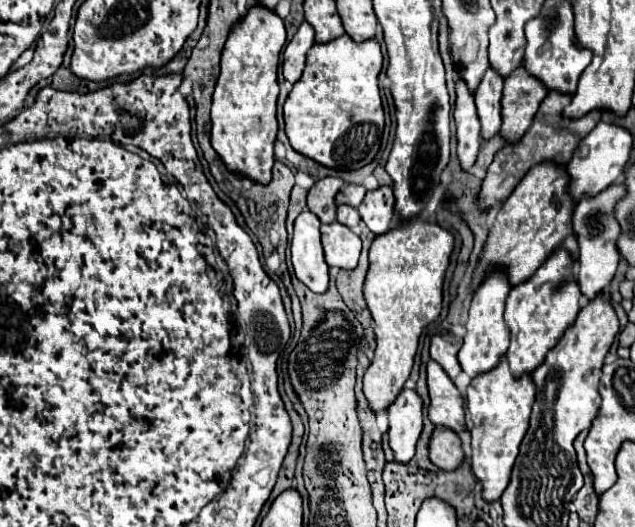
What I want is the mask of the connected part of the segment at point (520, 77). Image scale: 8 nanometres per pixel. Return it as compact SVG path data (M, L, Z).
M518 67L504 79L502 125L498 133L508 145L514 145L524 137L546 95L548 91L542 89L542 83L528 75L524 67Z

